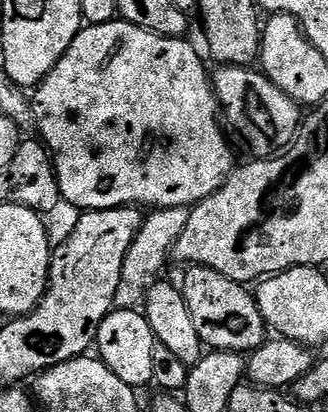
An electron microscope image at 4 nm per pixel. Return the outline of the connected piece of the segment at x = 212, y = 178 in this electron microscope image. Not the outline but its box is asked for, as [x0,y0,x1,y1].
[32,20,235,212]

